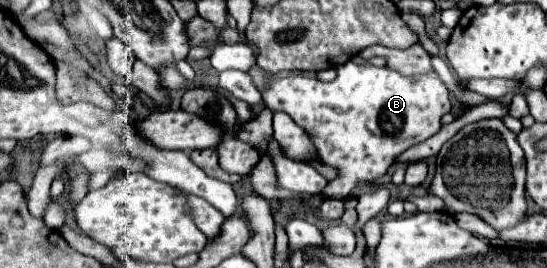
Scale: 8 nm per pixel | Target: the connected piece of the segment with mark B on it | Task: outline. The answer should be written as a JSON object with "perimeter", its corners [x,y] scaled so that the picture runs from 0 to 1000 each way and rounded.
{"perimeter":[[[638,228],[616,257],[616,287],[605,310],[532,272],[499,302],[488,332],[484,265],[466,243],[455,280],[481,340],[488,399],[521,414],[547,459],[580,541],[587,601],[616,631],[616,668],[590,705],[598,735],[631,743],[653,683],[678,683],[700,660],[726,578],[795,504],[806,481],[806,429],[824,407],[821,340],[795,265],[777,287],[733,287],[704,250],[656,250]]]}

